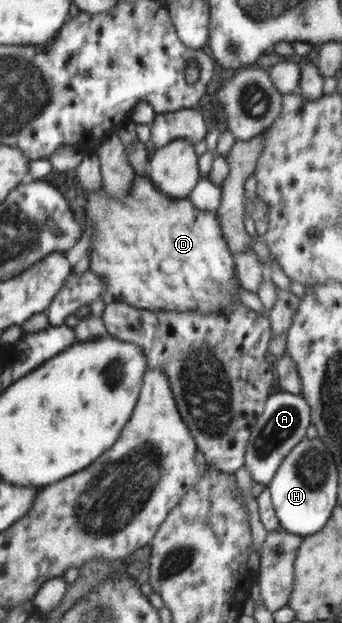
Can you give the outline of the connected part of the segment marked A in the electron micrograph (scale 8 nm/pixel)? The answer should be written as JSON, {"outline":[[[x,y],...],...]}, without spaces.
{"outline":[[[281,391],[268,397],[267,406],[256,420],[255,427],[252,427],[246,446],[246,461],[242,467],[248,469],[250,479],[266,487],[286,454],[305,438],[306,427],[309,424],[309,408],[301,395]]]}

